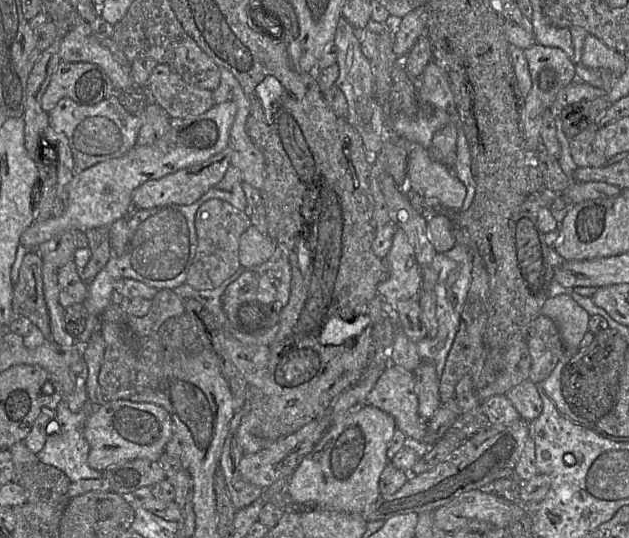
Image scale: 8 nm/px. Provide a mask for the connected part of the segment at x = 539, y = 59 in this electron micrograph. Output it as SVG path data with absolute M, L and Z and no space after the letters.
M535 43L524 49L524 54L528 61L532 87L525 96L521 111L521 131L527 148L537 154L543 148L541 130L545 112L554 108L558 92L576 80L576 67L572 58L560 48Z

